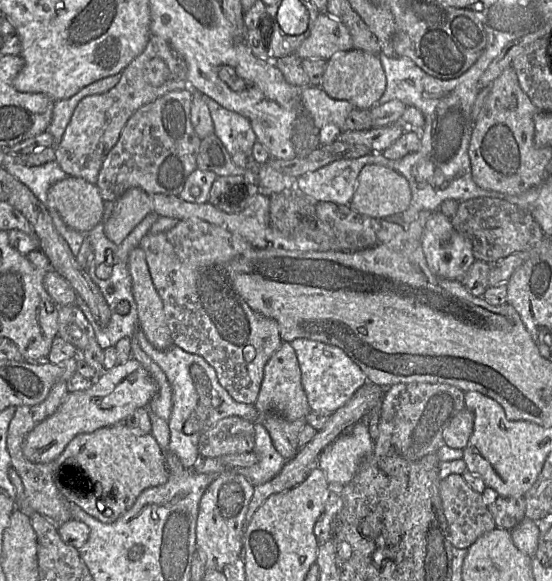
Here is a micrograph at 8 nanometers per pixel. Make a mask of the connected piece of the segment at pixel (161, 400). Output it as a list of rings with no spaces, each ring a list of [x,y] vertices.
[[[137,332],[130,339],[132,357],[147,370],[157,387],[157,391],[148,408],[158,417],[169,421],[172,411],[172,388],[167,377],[161,368],[139,346]]]

